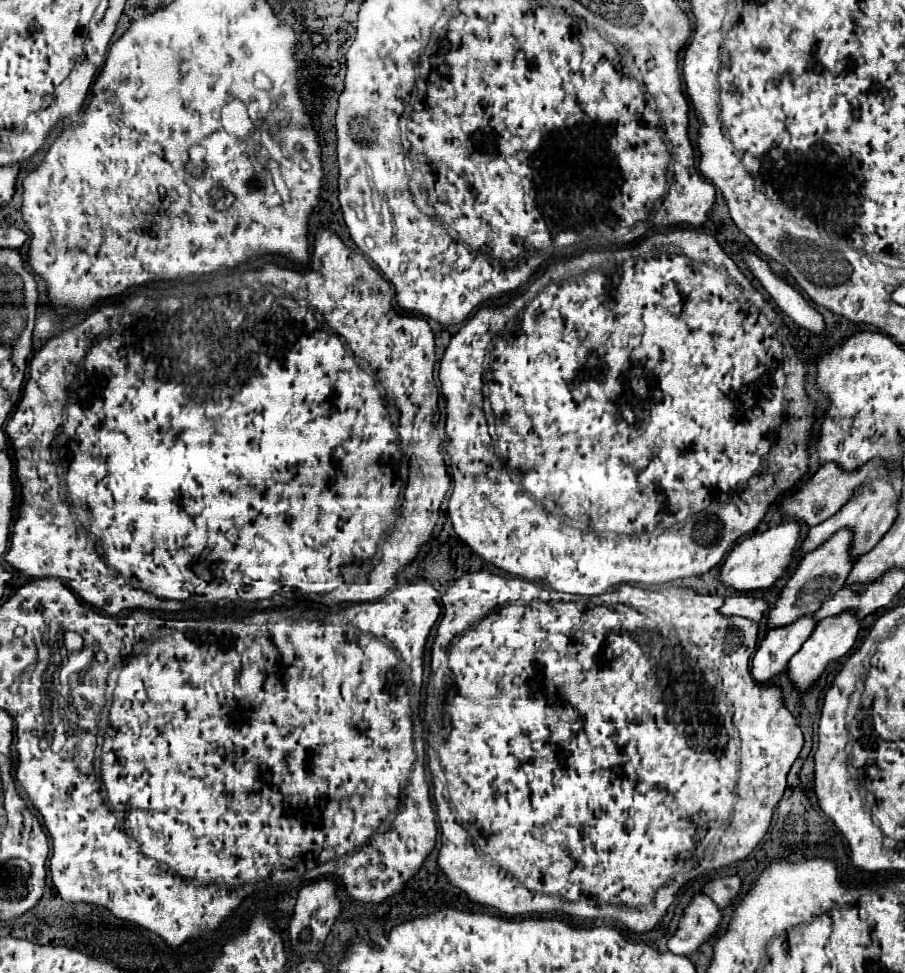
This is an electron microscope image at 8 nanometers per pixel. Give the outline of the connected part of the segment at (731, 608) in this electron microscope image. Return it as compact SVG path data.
M728 597L722 605L722 613L726 615L742 615L748 617L752 621L760 621L764 611L768 609L768 601L766 599L758 599L758 597Z

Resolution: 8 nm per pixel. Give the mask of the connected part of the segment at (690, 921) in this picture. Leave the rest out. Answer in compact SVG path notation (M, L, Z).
M704 893L696 895L680 921L676 935L670 937L668 949L676 955L696 953L714 933L718 933L722 923L722 913L718 905Z

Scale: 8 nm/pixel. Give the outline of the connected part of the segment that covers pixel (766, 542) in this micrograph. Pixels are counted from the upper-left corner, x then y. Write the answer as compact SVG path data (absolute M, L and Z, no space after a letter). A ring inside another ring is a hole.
M784 521L776 527L770 527L764 533L748 535L744 541L740 541L732 549L726 563L722 565L722 571L720 571L718 579L722 583L726 583L728 587L734 587L736 591L752 591L752 589L772 587L774 581L780 579L790 569L790 563L796 555L796 549L802 543L800 527L802 525L798 521Z

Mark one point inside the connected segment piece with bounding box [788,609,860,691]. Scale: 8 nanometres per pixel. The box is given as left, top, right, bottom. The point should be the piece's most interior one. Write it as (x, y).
(833, 637)

